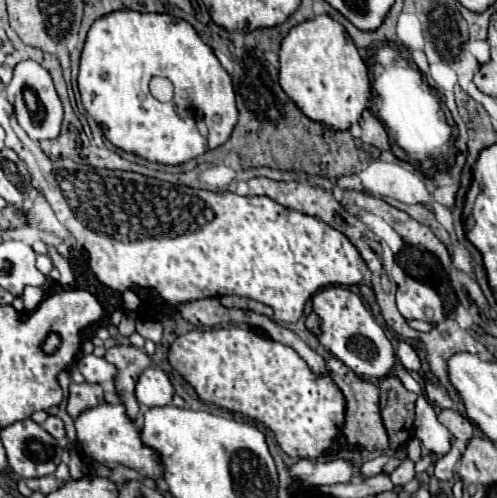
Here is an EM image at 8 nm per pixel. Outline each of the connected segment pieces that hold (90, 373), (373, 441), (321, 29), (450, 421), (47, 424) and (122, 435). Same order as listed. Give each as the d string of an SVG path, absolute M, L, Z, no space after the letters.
M84 355L78 361L78 369L80 373L86 377L88 383L108 383L116 379L116 367L112 363L108 363L104 357L96 357L96 355Z
M334 355L330 359L326 359L326 367L328 367L330 377L342 389L342 393L346 395L346 401L348 401L346 425L342 429L344 435L346 435L346 439L350 439L352 445L360 445L360 447L364 447L368 451L386 449L388 443L386 443L386 431L384 431L384 425L382 425L382 419L380 419L380 411L378 411L378 389L376 389L376 385L372 381L362 379L360 375L356 375L352 369L348 369Z
M316 15L314 19L302 21L290 29L280 45L280 85L284 93L314 121L326 121L334 129L348 129L350 123L358 121L370 99L370 79L366 63L362 61L354 41L346 37L346 29L330 15Z
M440 409L438 419L458 441L464 441L464 443L470 441L472 433L474 433L474 425L462 413L458 413L454 409Z
M50 415L50 417L44 421L44 429L46 429L52 437L56 437L56 439L64 439L64 437L66 437L64 423L62 423L62 419L60 419L60 417Z
M104 403L104 405L98 405L94 409L88 409L80 417L74 419L74 425L76 425L78 441L82 443L84 453L88 457L92 457L92 459L96 459L100 463L112 463L112 465L120 463L120 465L126 465L126 467L146 475L146 479L150 479L150 481L162 479L164 465L162 465L160 455L152 447L142 443L142 433L136 427L134 419L128 417L126 407L122 403L120 405Z

